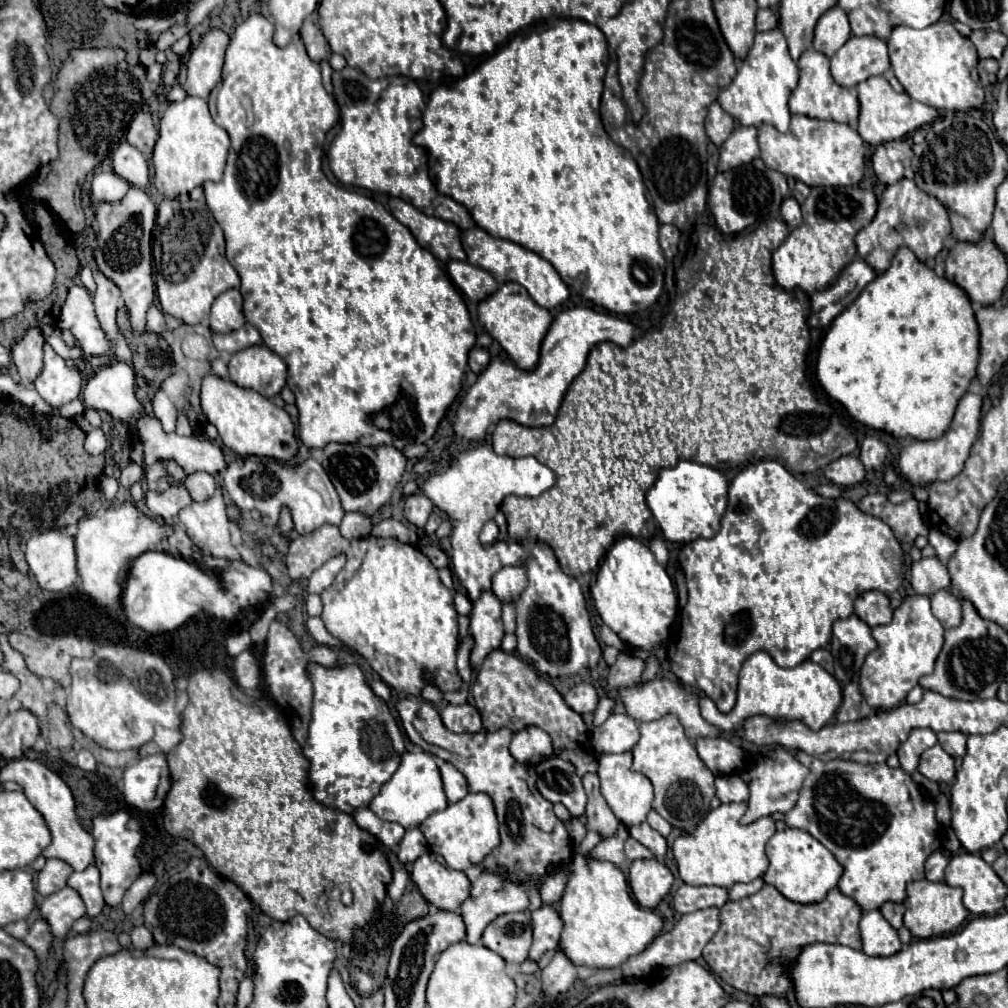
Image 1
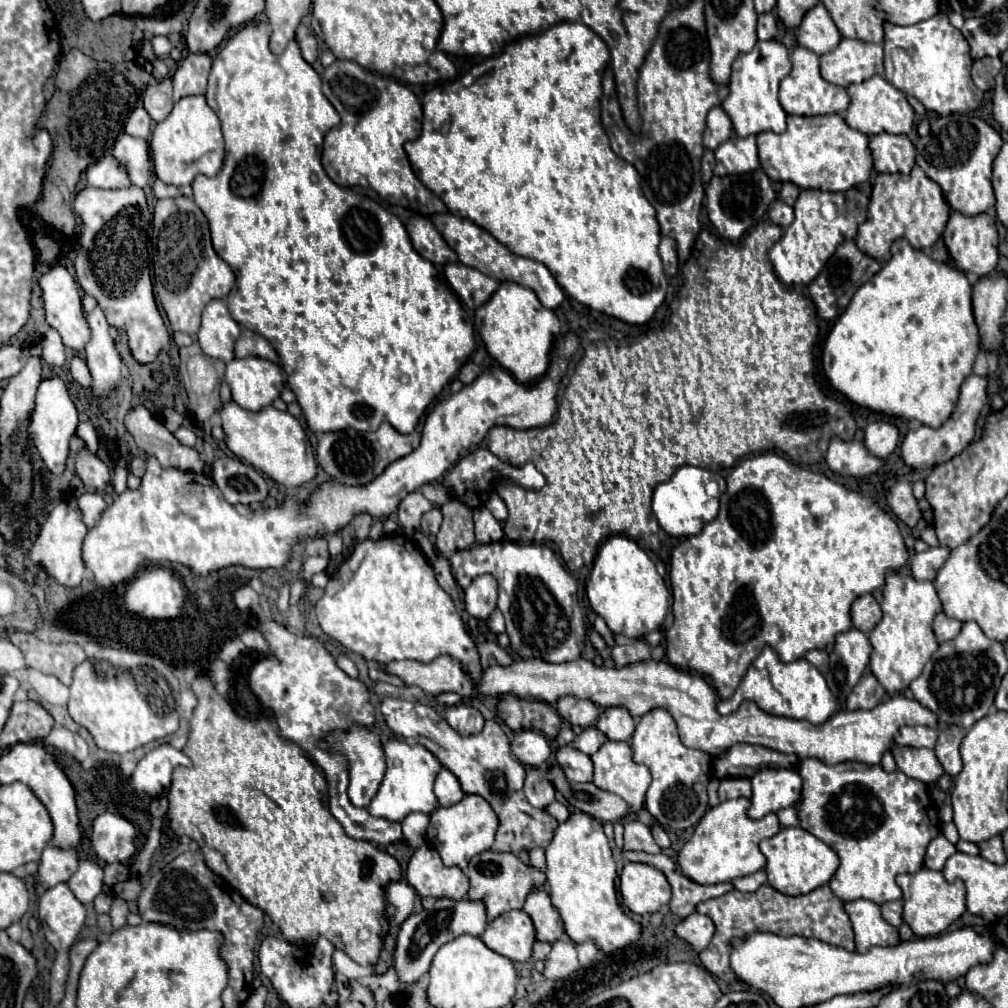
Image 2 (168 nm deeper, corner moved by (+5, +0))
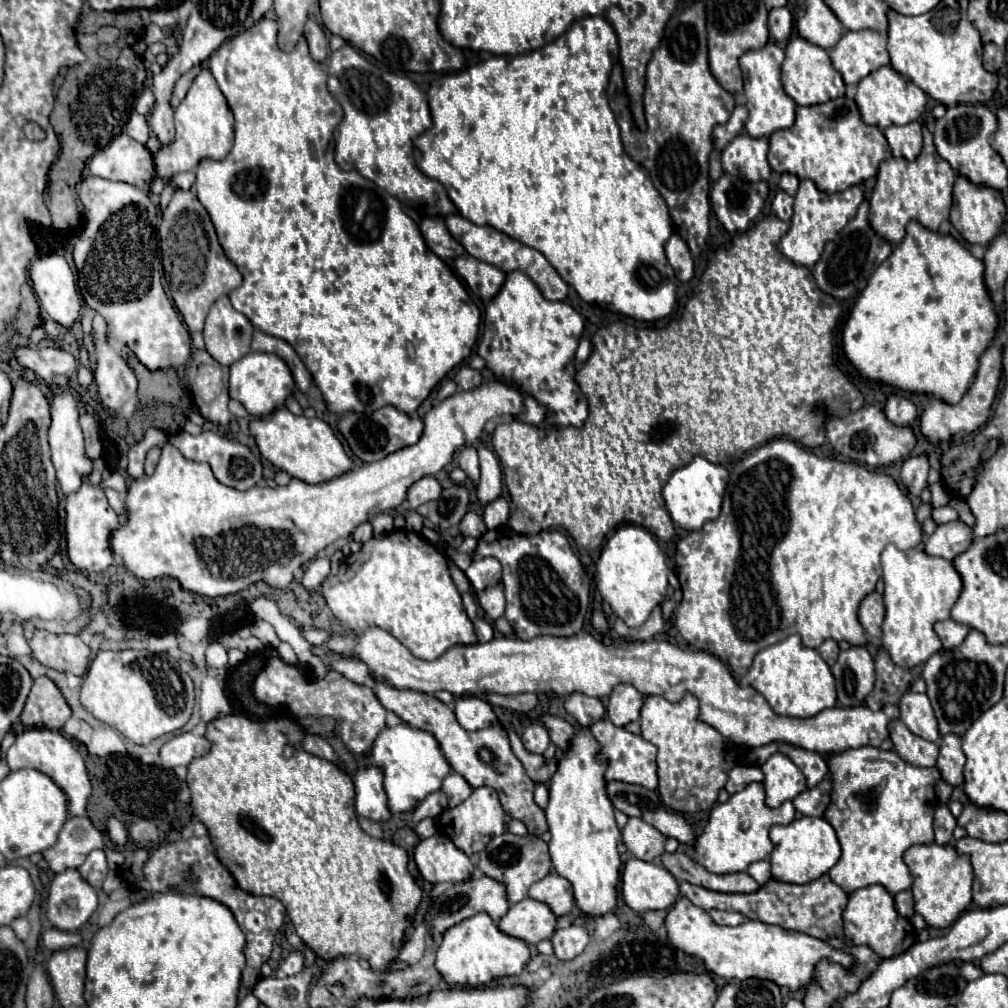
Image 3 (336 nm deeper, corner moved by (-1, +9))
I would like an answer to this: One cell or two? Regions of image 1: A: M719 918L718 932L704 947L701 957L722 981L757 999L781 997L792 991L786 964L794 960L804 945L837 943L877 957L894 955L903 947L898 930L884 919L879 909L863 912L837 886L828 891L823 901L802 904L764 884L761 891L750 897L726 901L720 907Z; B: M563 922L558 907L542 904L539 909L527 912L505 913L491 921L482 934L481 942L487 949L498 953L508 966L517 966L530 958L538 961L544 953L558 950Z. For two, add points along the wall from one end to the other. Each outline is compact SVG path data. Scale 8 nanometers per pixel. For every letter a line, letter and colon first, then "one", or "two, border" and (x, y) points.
A: two, border (863, 912), (858, 921), (862, 943), (861, 949)
B: two, border (531, 912), (532, 942), (528, 951), (529, 957)

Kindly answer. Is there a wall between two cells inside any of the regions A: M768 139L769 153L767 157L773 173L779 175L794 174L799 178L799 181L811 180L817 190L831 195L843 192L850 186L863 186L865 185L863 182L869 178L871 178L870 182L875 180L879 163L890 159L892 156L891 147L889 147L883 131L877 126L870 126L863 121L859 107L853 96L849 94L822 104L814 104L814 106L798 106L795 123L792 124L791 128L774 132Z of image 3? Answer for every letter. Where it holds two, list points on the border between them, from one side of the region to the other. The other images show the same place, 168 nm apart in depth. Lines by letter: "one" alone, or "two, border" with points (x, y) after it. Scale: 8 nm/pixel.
A: one

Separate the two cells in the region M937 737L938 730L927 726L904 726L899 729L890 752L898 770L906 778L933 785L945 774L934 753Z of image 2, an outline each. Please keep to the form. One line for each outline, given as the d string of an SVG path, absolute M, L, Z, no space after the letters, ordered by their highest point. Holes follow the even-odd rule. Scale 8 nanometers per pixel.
M904 726L895 736L894 744L898 747L928 748L934 750L938 730L927 726Z
M896 744L890 748L898 770L901 770L906 778L933 785L945 774L941 762L932 749L898 747Z

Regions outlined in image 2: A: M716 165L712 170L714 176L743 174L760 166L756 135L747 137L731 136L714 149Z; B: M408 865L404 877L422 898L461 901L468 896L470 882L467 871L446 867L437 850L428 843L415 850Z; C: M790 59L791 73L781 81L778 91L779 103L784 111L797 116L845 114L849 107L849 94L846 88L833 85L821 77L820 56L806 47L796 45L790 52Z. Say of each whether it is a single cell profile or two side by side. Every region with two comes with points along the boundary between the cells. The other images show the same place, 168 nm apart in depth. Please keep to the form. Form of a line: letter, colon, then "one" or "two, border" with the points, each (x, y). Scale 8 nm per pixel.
A: one
B: one
C: one

